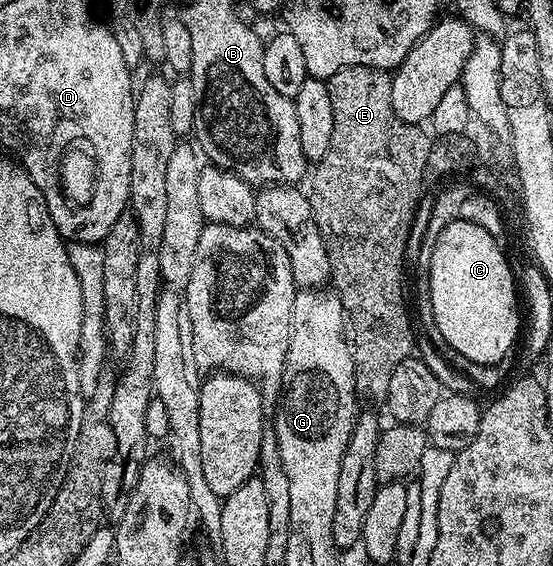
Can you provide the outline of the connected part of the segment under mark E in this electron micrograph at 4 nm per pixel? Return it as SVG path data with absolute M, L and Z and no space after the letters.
M358 65L347 67L328 78L333 112L331 147L327 147L327 155L316 162L313 186L307 189L313 218L329 256L331 285L345 308L358 390L364 396L366 393L369 397L381 399L388 398L391 371L415 353L415 325L407 304L405 248L417 205L423 196L421 184L427 181L428 153L434 146L434 142L429 140L430 134L425 134L421 125L412 125L395 115L395 107L391 107L392 82L392 76L386 70Z

